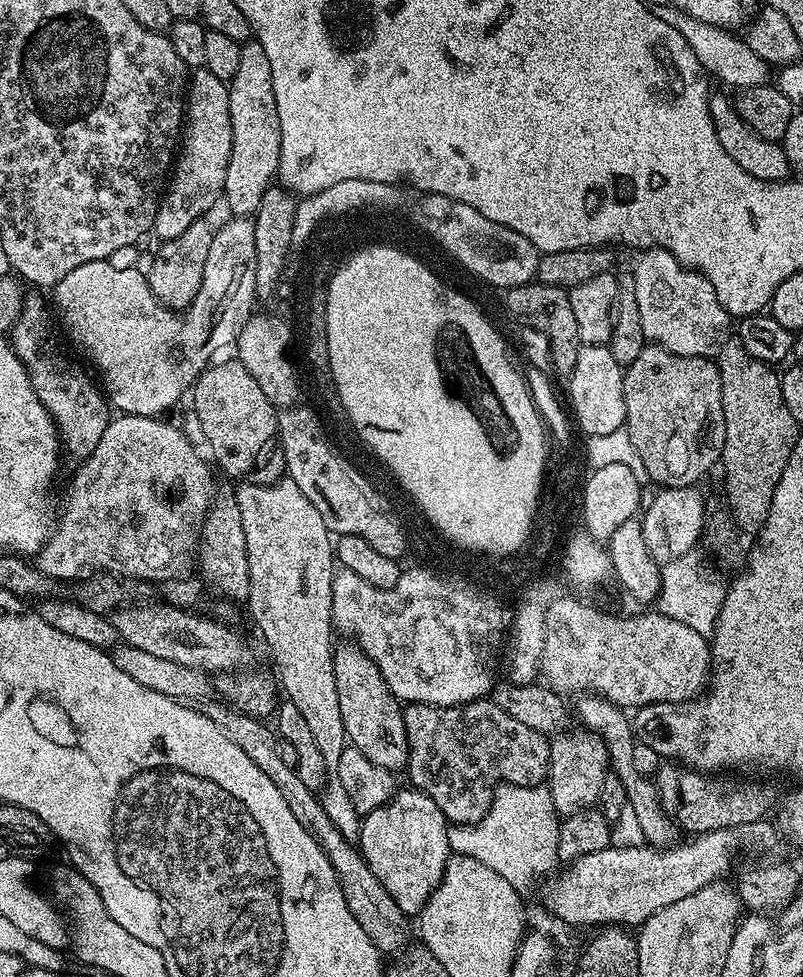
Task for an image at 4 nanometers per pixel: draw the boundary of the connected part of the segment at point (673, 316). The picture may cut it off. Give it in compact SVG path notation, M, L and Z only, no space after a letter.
M649 248L637 256L636 269L631 269L630 275L634 278L634 298L638 298L645 341L679 356L715 357L730 339L728 331L733 331L734 320L718 302L714 286L702 273L678 262L665 248Z

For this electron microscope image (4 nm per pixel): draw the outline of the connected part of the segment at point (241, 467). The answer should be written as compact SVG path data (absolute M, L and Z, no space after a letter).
M239 359L213 363L200 373L190 392L192 404L196 407L196 420L200 423L200 432L212 451L211 459L216 459L215 467L228 476L237 476L237 481L249 484L275 484L285 475L284 452L280 449L280 422L278 409L262 394L262 386L254 382L254 374L240 364Z

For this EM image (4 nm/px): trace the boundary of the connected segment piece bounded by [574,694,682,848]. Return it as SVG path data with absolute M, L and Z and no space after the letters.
M584 694L579 697L580 700L574 704L574 712L580 715L580 720L585 729L589 732L595 732L601 742L606 746L608 751L608 762L611 771L621 779L622 786L628 795L627 807L634 810L638 822L642 826L644 835L644 844L653 848L670 848L673 844L681 839L682 830L669 818L662 810L660 799L656 793L655 783L649 777L638 774L634 770L633 751L635 748L634 733L629 717L625 709L620 708L617 704L612 704L604 696L595 694Z

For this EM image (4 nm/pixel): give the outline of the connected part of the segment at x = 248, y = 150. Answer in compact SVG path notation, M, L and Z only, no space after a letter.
M253 38L240 45L242 58L238 70L228 84L230 98L230 130L232 145L230 160L226 166L223 203L233 217L248 218L255 213L262 196L273 187L280 170L282 154L282 130L278 122L278 102L274 98L274 82L270 74L270 58L262 50L259 40Z

